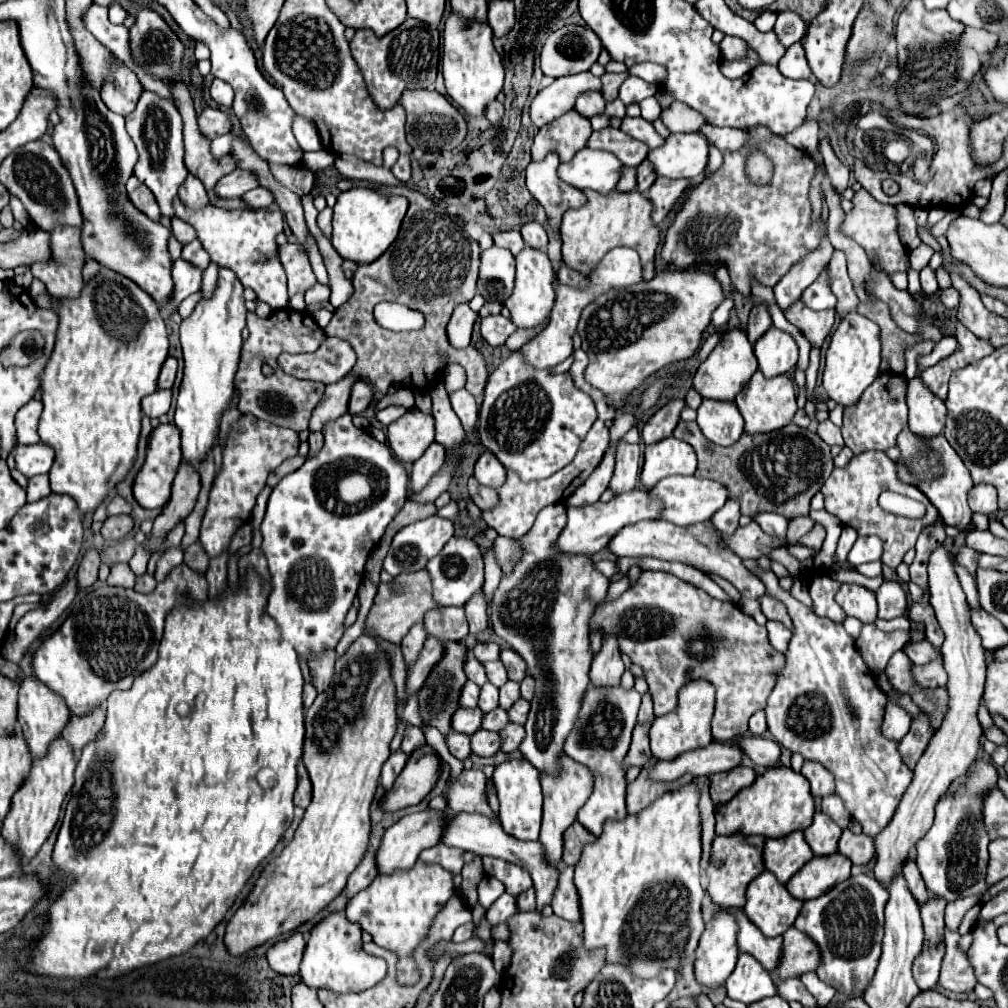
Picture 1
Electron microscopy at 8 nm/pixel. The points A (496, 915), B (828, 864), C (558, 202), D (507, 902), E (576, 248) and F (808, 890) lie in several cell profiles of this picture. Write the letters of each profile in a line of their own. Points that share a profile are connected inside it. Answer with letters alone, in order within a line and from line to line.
A D
B F
C
E

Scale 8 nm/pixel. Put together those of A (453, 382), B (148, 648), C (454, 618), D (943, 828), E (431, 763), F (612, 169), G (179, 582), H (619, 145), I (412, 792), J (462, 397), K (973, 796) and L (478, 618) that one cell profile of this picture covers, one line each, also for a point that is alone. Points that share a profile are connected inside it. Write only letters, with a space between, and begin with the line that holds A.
A
B G
C
D K
E I
F
H
J
L

